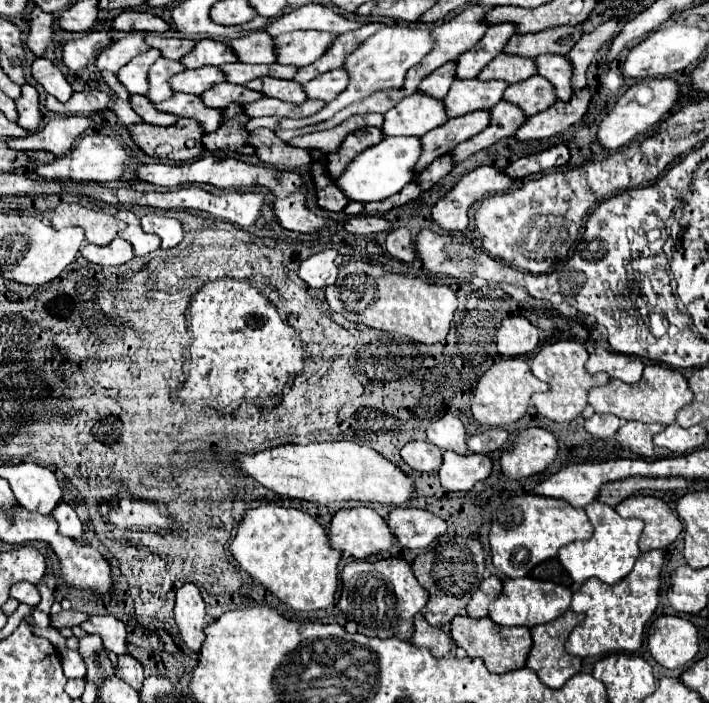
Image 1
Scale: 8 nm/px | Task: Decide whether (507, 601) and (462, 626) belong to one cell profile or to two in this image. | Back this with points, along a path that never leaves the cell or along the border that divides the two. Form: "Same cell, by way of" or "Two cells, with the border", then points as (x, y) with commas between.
Two cells, with the border (488, 616), (493, 621), (495, 621), (495, 623), (498, 623), (502, 626), (523, 626), (530, 628)

